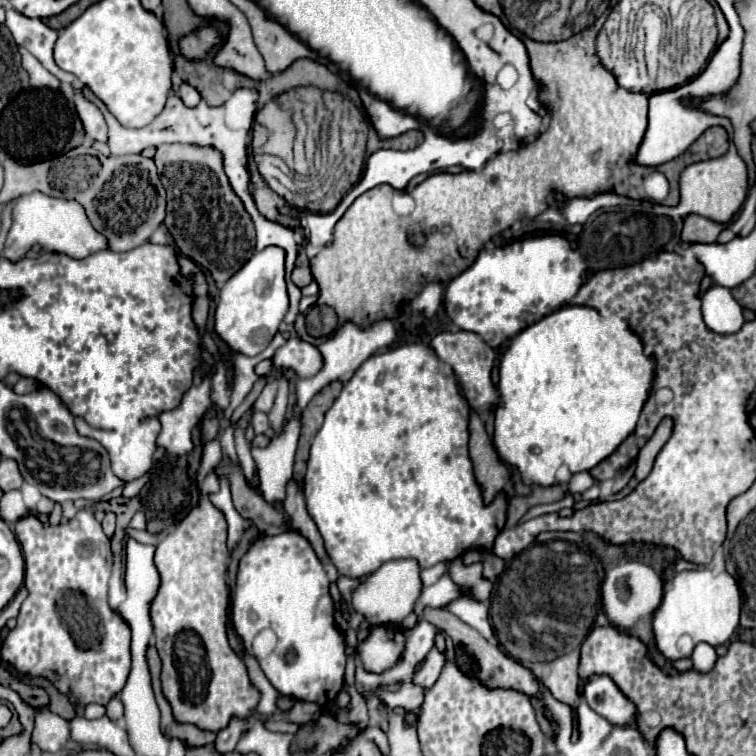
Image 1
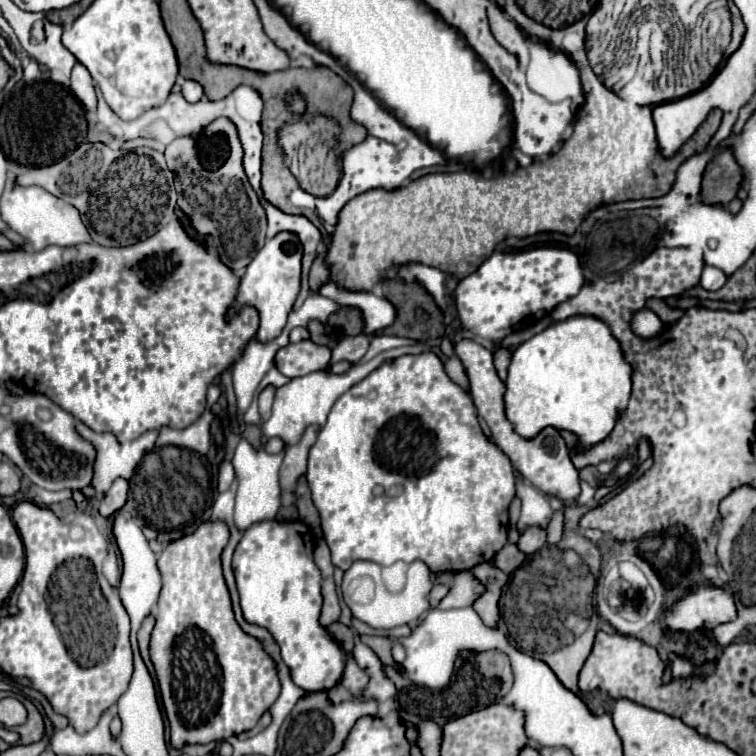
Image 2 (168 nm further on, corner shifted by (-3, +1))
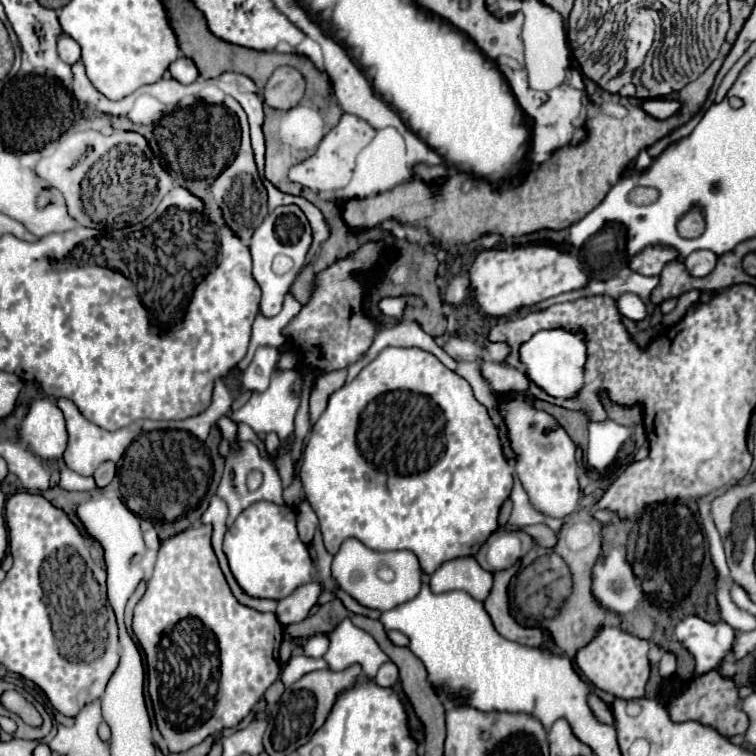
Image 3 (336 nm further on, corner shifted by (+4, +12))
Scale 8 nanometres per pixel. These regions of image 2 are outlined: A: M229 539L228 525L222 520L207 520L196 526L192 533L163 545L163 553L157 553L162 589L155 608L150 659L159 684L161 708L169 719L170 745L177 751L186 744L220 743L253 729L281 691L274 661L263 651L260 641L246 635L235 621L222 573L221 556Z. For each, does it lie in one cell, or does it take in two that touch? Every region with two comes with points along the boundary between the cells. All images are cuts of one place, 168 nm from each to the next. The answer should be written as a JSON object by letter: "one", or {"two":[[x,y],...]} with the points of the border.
{"A":"one"}

